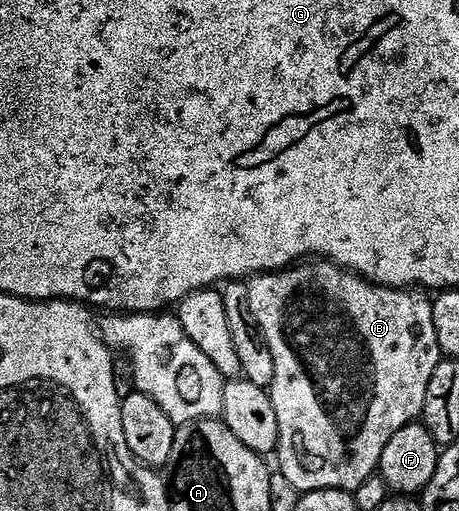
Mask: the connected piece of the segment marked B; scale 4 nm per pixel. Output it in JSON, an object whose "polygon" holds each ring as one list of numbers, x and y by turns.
{"polygon":[[297,261,289,266,281,267,278,271,262,271,247,280,250,289,250,313,254,313,254,321,258,321,260,331,264,334,266,345,270,349,270,357,274,357,274,377,270,381,270,385,266,388,270,397,270,405,274,405,274,417,278,417,278,441,274,458,280,462,280,471,284,474,284,479,292,487,297,487,297,492,313,491,314,489,342,489,343,491,355,492,358,485,362,485,362,481,366,481,366,477,370,477,379,468,380,458,382,457,382,449,386,449,386,441,390,441,390,437,394,437,394,433,398,433,398,429,402,429,402,425,413,422,423,412,424,402,426,401,426,385,430,385,430,373,434,373,434,369,438,365,438,361,442,357,440,354,440,346,438,345,438,337,434,337,434,313,432,312,432,299,429,298,423,290,409,289,406,287,384,287,380,283,371,283,365,279,363,275,358,275,354,271,346,271,344,268,331,261]]}

